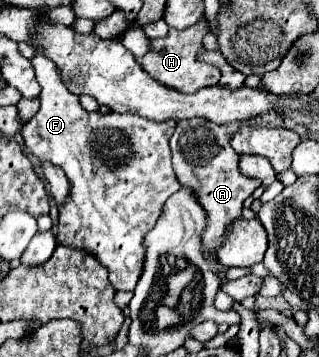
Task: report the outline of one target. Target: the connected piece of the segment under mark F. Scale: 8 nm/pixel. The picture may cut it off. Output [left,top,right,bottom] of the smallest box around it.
[21,54,181,290]

